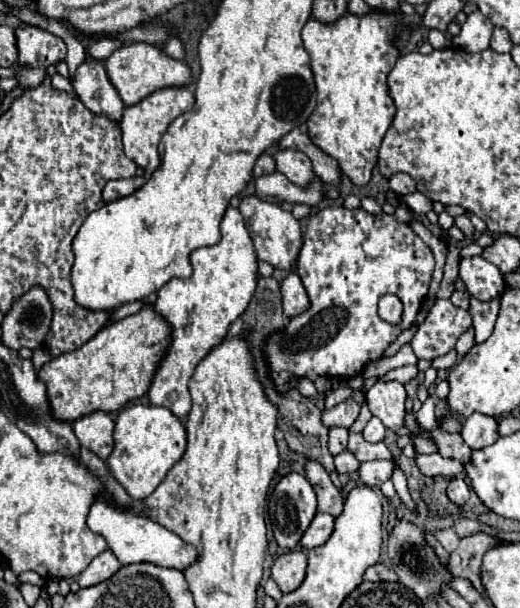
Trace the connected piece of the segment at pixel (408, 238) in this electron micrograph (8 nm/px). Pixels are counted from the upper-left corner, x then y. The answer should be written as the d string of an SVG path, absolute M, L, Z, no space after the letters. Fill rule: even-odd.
M326 207L310 217L308 229L304 233L304 245L298 255L298 275L304 283L306 293L310 295L310 309L302 315L290 319L288 327L282 331L282 337L276 333L270 335L266 343L266 359L270 363L270 375L278 387L278 391L286 391L292 379L308 377L316 381L316 377L354 377L360 375L362 369L382 357L384 349L396 341L396 337L408 329L428 293L428 285L434 271L434 255L430 247L404 223L398 223L394 215L370 215L362 209L348 211L344 207ZM392 293L404 305L404 315L398 325L386 323L378 317L378 301L382 295Z

